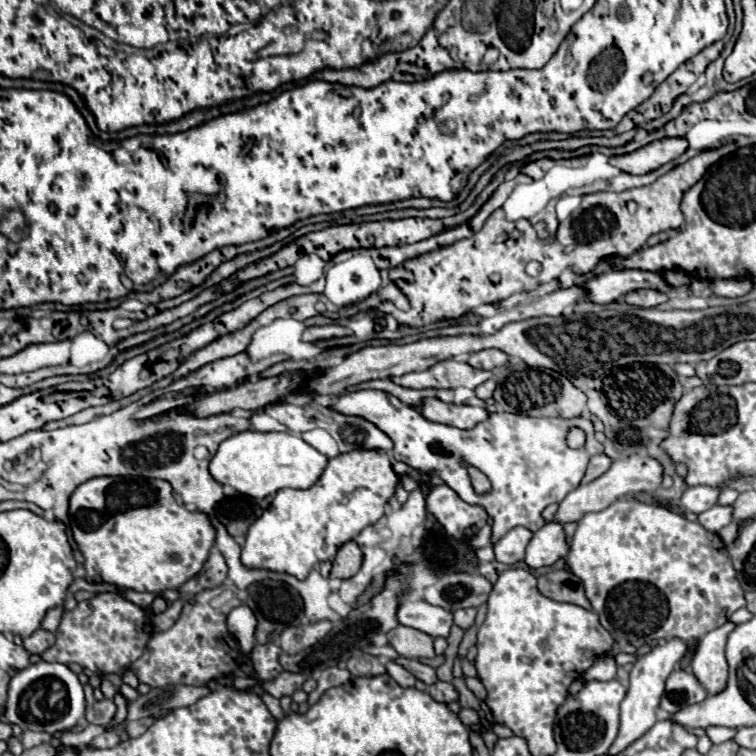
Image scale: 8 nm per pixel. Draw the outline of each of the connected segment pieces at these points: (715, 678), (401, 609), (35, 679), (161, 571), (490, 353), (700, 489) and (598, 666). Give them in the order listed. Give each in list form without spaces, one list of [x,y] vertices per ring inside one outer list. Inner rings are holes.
[[[726,622],[720,628],[708,632],[698,642],[698,648],[692,660],[692,670],[708,694],[720,694],[726,688],[728,664],[724,658],[724,648],[732,628],[734,624]]]
[[[402,600],[398,604],[398,610],[396,610],[396,618],[398,618],[398,624],[402,626],[408,626],[408,628],[416,628],[416,630],[422,630],[430,636],[448,636],[450,632],[450,626],[452,626],[452,612],[444,610],[444,608],[436,608],[436,606],[430,606],[428,602],[420,600],[420,602],[406,602]]]
[[[44,662],[30,664],[28,668],[18,670],[8,684],[8,700],[4,710],[4,722],[16,724],[22,730],[36,730],[36,732],[64,732],[74,728],[86,712],[86,698],[78,676],[60,662]]]
[[[112,476],[92,478],[72,492],[68,516],[74,542],[84,556],[86,580],[106,582],[136,592],[162,592],[178,588],[184,580],[190,580],[200,572],[210,548],[214,546],[214,528],[208,516],[202,512],[188,512],[182,504],[178,504],[166,480]]]
[[[490,348],[490,350],[480,350],[480,352],[474,352],[468,360],[470,366],[474,368],[480,368],[480,370],[492,370],[492,368],[498,368],[502,364],[506,364],[508,356],[502,352],[502,350],[496,350],[496,348]]]
[[[694,486],[694,488],[686,488],[686,492],[680,498],[680,506],[688,512],[700,514],[708,508],[712,508],[718,500],[720,490],[718,488],[708,488],[708,486]]]
[[[608,654],[604,658],[600,658],[598,662],[594,662],[584,674],[584,680],[612,680],[616,676],[616,662],[614,662],[614,654]]]

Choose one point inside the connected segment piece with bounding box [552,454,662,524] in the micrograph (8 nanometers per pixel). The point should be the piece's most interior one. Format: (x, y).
(636, 473)

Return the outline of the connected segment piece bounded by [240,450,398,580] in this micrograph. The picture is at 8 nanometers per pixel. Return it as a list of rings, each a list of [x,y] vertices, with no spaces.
[[[352,450],[330,458],[314,488],[276,492],[270,508],[248,528],[240,562],[246,568],[284,572],[304,580],[314,568],[312,564],[332,560],[342,544],[384,516],[384,504],[396,492],[396,482],[398,476],[388,456],[376,450]]]

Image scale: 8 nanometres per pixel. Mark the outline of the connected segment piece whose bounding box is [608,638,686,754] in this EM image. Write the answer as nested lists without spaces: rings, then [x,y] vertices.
[[[670,638],[654,646],[648,654],[640,656],[634,662],[634,668],[630,670],[630,688],[628,688],[626,698],[620,704],[620,732],[608,752],[612,754],[622,752],[628,744],[632,744],[632,740],[638,740],[644,732],[648,732],[648,728],[652,728],[652,724],[656,722],[656,710],[660,704],[660,696],[664,694],[664,682],[668,674],[674,670],[674,666],[682,660],[684,652],[686,652],[686,642],[678,638]]]

